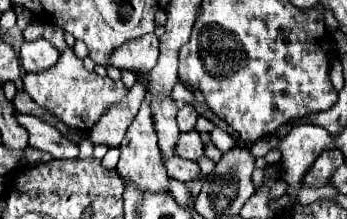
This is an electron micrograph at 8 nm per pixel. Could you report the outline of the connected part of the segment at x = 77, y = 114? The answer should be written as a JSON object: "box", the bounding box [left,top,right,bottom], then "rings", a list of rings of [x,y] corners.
{"box":[22,48,126,130],"rings":[[[66,48],[64,54],[60,56],[56,68],[50,68],[48,72],[40,72],[40,74],[24,74],[22,78],[22,88],[46,110],[50,110],[54,116],[58,116],[64,124],[68,124],[70,128],[76,130],[90,130],[100,116],[104,114],[104,110],[122,100],[126,96],[126,88],[122,84],[122,80],[112,80],[108,76],[98,76],[96,72],[90,72],[84,68],[82,60],[74,54],[72,48]]]}

